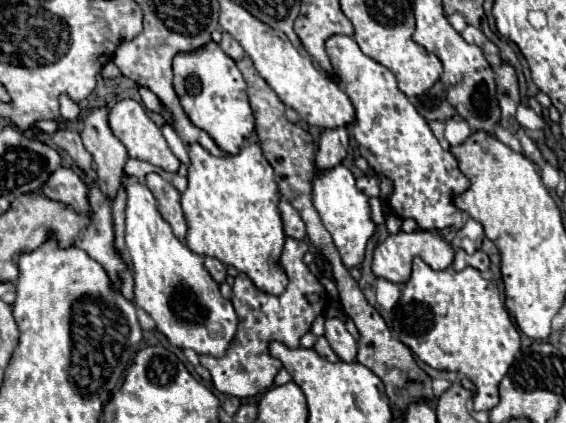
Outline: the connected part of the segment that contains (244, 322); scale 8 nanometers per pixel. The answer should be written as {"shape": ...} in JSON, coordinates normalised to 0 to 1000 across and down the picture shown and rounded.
{"shape":[[[504,567],[496,629],[507,643],[511,676],[496,700],[475,700],[472,690],[461,690],[451,681],[451,671],[436,657],[436,648],[419,648],[412,671],[412,723],[422,747],[422,775],[419,790],[394,846],[369,846],[355,842],[355,865],[362,865],[373,879],[376,908],[387,927],[419,936],[419,941],[443,941],[454,936],[482,913],[482,894],[496,870],[496,856],[486,851],[475,837],[475,809],[493,804],[507,813],[511,823],[528,823],[528,799],[549,780],[549,766],[560,747],[571,742],[578,723],[574,681],[557,652],[542,624],[535,619],[535,600],[542,596],[542,577],[535,567]]]}

